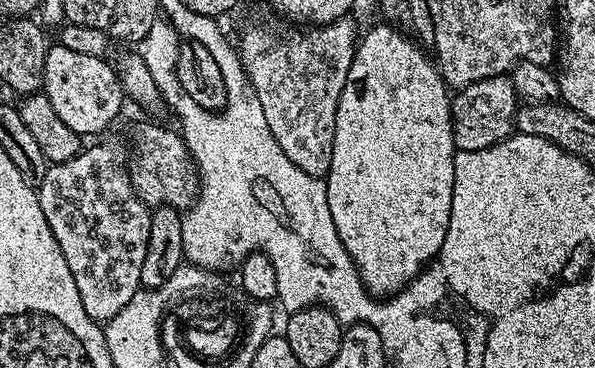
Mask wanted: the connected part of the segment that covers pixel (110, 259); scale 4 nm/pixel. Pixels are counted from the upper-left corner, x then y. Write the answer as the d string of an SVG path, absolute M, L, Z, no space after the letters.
M92 146L89 150L88 147L81 149L80 153L70 160L49 165L44 177L39 179L38 193L42 204L42 216L46 216L46 224L50 224L50 232L54 232L54 240L58 240L58 248L62 248L62 256L66 256L66 264L70 264L74 284L78 284L78 296L82 296L82 308L86 308L86 314L94 322L107 324L115 314L122 312L122 308L126 308L126 304L130 304L136 291L141 289L142 263L146 260L146 245L150 240L150 224L152 223L151 209L145 206L144 201L136 195L132 187L132 180L128 176L126 150L120 146Z

